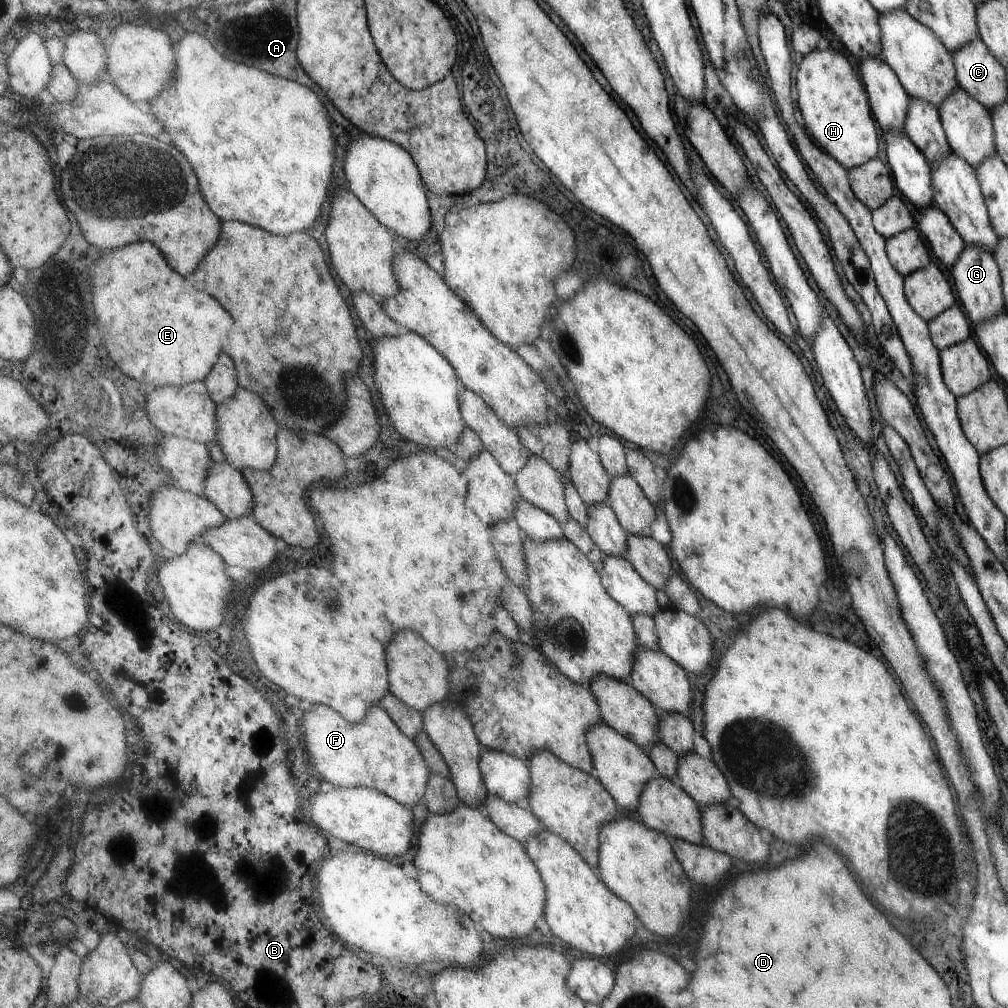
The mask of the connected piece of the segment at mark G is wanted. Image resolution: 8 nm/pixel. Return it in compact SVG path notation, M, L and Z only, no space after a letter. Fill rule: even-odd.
M965 244L959 260L948 270L958 292L958 303L966 308L967 316L973 327L979 327L984 323L991 323L1002 311L1005 312L1005 304L1002 292L1001 272L994 256L980 247L972 247Z

